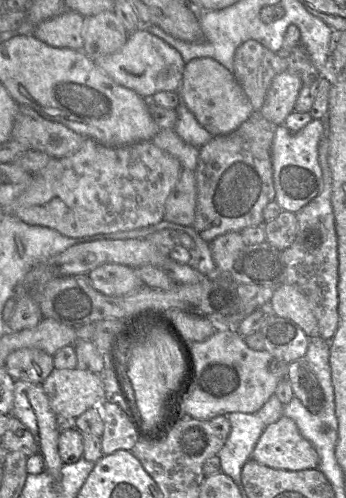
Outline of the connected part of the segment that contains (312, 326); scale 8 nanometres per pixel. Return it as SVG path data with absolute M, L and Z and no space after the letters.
M292 284L274 289L270 303L271 313L298 324L309 339L320 338L319 326L305 295Z

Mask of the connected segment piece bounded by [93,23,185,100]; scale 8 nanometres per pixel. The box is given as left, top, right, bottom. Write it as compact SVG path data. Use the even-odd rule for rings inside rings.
M143 23L140 28L129 33L126 43L118 51L93 61L117 84L148 100L159 91L178 91L185 67L181 54L164 40L148 32Z

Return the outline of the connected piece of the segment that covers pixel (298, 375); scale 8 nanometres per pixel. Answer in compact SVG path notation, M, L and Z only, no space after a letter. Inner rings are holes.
M302 359L288 364L286 378L291 384L294 396L309 412L318 415L325 405L324 393L307 362Z

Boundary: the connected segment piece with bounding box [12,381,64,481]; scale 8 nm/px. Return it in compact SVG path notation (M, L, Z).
M23 381L15 382L12 415L18 418L34 436L38 444L38 453L44 458L46 472L51 474L56 481L60 481L61 468L64 464L58 452L58 440L61 432L57 426L57 415L50 406L48 396L42 384L33 384Z

